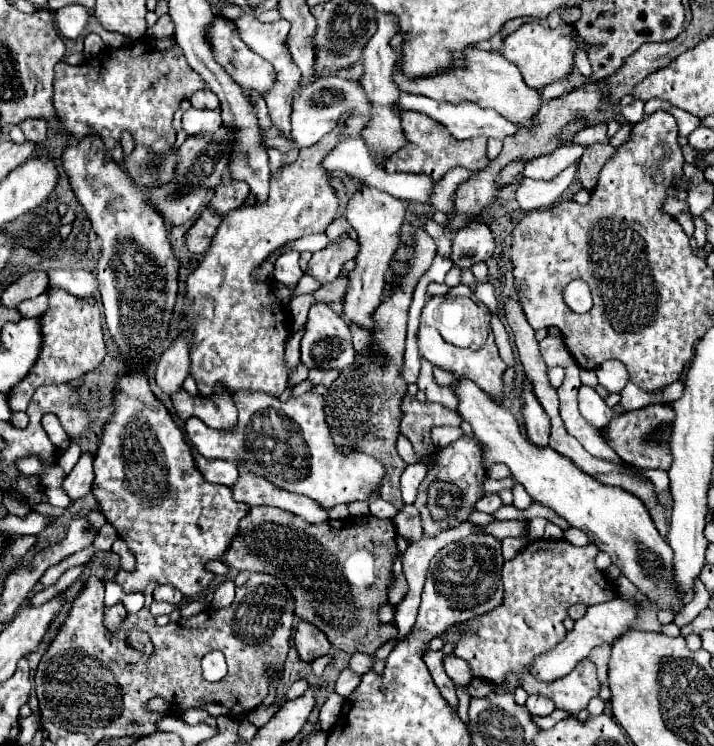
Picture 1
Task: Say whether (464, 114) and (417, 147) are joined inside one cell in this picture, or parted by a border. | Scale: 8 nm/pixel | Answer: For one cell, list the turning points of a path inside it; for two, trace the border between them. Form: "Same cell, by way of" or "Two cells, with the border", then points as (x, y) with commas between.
Two cells, with the border (420, 112), (420, 114), (425, 114), (432, 118), (432, 120), (443, 124), (449, 130), (449, 133), (452, 133), (452, 136), (458, 140), (482, 136)

